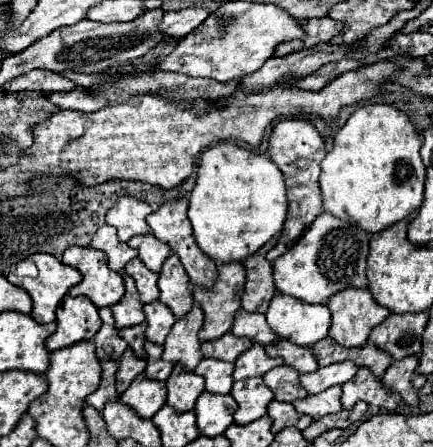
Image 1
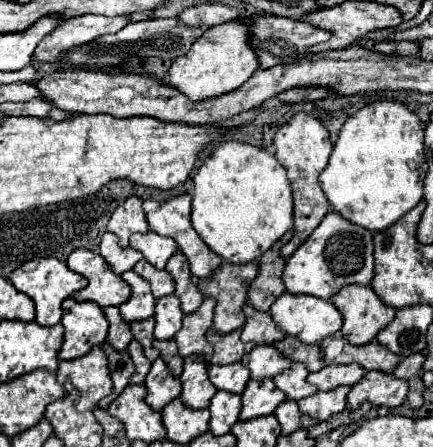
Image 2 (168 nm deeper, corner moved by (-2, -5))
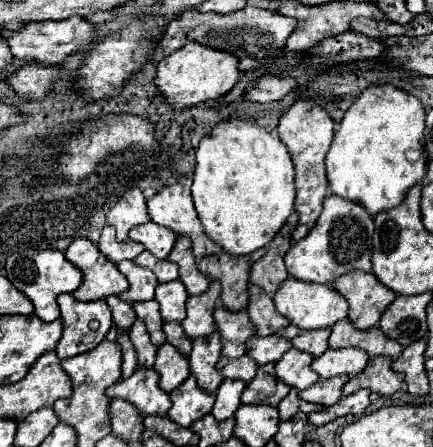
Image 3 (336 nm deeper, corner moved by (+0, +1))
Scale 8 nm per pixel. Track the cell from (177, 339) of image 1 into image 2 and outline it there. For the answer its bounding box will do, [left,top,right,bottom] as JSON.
[175,298,215,360]

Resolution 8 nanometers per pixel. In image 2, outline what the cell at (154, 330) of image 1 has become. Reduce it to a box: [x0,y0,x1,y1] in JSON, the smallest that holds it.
[155,294,183,340]

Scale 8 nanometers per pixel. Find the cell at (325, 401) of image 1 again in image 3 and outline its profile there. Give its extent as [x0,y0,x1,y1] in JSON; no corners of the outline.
[299,376,349,406]

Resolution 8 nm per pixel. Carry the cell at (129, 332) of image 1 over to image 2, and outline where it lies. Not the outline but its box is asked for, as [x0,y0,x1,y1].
[131,318,159,362]

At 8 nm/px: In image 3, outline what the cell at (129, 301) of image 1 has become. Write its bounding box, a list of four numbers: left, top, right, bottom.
[117,262,159,304]

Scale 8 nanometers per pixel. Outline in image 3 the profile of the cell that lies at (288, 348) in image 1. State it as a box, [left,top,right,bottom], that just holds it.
[277,326,331,356]

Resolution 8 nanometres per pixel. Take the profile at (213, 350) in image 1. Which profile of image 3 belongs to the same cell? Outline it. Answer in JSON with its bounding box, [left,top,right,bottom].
[213,306,253,358]

